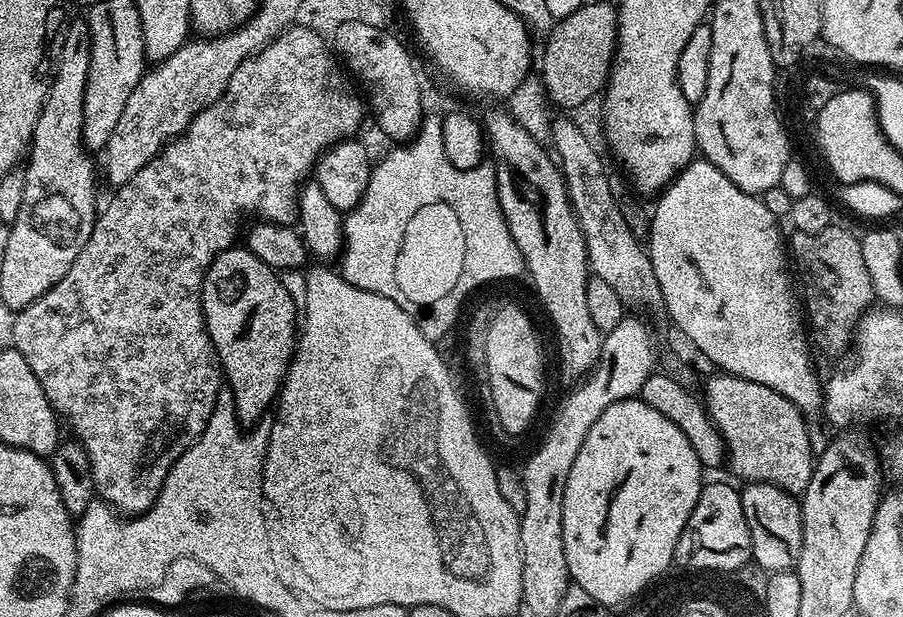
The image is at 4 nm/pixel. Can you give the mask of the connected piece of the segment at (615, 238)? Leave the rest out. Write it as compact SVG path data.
M560 114L560 117L556 116L551 121L550 144L552 142L555 159L559 163L560 173L564 176L564 184L568 187L568 201L572 203L588 247L588 267L591 275L610 282L610 286L614 286L614 294L618 294L618 298L622 298L626 306L659 305L662 297L652 259L648 256L645 245L636 241L636 236L632 233L619 202L616 201L616 192L612 189L612 180L604 169L604 160L600 157L599 150L568 116L571 115Z

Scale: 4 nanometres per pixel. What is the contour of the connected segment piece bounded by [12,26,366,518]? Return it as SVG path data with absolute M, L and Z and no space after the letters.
M293 26L286 29L263 50L246 58L238 66L238 70L234 70L227 90L214 103L203 108L181 136L169 142L160 150L159 156L142 166L142 170L135 172L126 183L113 191L116 193L109 198L108 205L99 209L96 225L92 227L86 246L82 246L82 254L78 254L78 258L74 258L74 266L70 266L70 270L62 274L62 282L46 290L46 294L30 302L30 306L15 313L12 347L18 350L18 354L22 354L22 358L26 358L30 370L34 370L34 378L42 382L42 390L53 410L63 417L66 424L68 419L68 424L72 427L71 435L79 440L86 454L90 456L99 499L112 505L117 513L135 518L152 507L176 459L189 446L195 444L196 439L206 430L206 422L220 396L222 369L216 359L216 348L212 345L208 328L204 325L200 288L204 284L206 270L212 265L216 255L237 243L236 231L240 228L240 214L245 210L246 213L256 214L261 221L270 224L291 225L300 210L300 189L306 180L304 175L313 171L321 154L328 151L332 145L353 139L359 133L356 131L359 130L364 116L366 120L365 101L354 87L353 81L346 75L329 41L312 28Z

